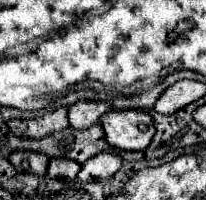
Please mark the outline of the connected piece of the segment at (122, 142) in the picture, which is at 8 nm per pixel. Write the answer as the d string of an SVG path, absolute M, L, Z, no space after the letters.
M142 109L108 111L100 123L106 131L106 141L124 151L144 151L156 131L150 113Z

